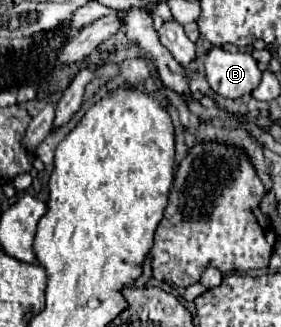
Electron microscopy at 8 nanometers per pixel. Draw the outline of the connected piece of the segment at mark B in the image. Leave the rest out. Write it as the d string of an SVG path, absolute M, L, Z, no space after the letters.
M212 47L206 55L206 79L214 93L236 99L250 95L260 85L262 71L258 69L256 59L244 51L224 51Z

